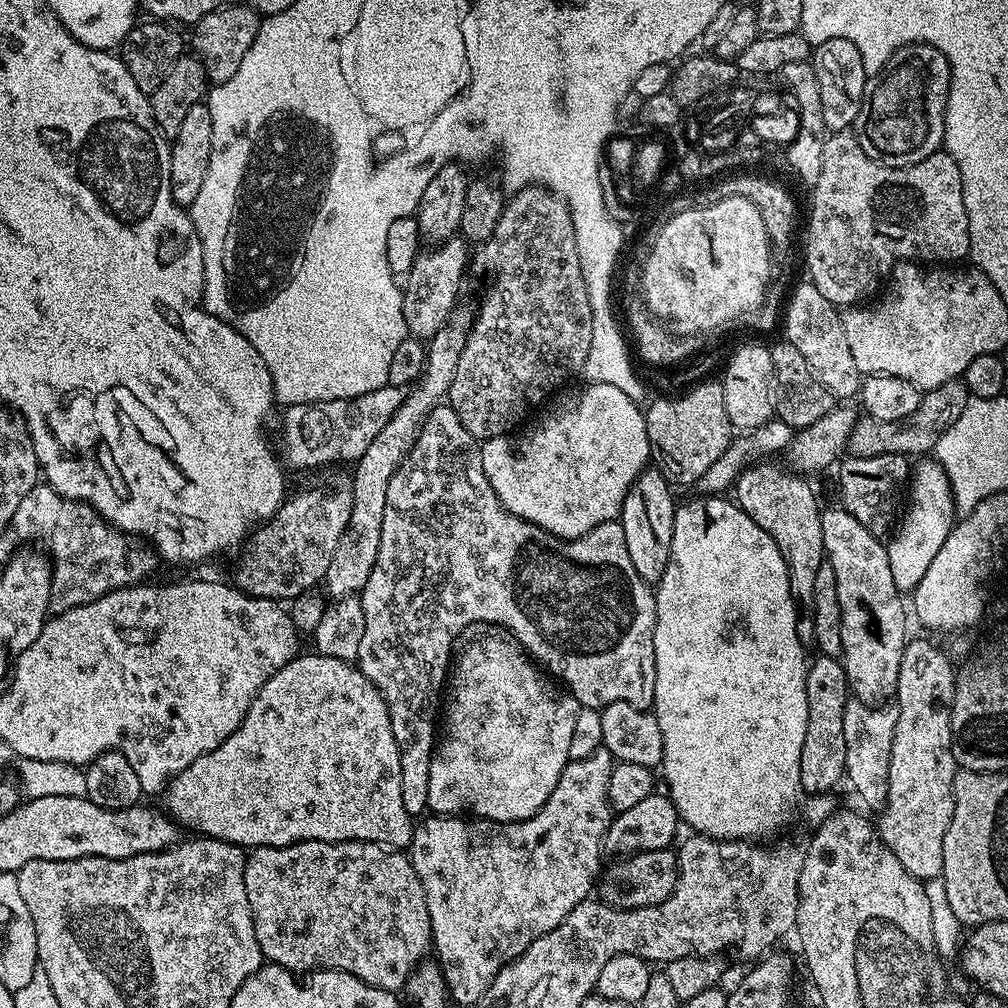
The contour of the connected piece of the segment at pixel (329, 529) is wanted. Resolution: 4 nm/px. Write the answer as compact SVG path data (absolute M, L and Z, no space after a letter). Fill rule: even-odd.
M340 476L285 499L275 516L251 533L243 549L244 557L236 564L235 587L249 596L277 602L288 602L291 596L300 596L315 584L317 587L326 570L330 570L330 558L338 550L342 530L350 522L351 509L352 486Z

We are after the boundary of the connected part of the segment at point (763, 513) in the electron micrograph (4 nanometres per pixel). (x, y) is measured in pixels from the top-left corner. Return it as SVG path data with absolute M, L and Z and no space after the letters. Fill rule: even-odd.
M757 462L744 469L734 485L734 500L766 534L770 534L770 538L774 538L774 546L778 546L788 567L792 597L801 609L808 610L812 607L818 566L826 563L820 517L822 504L816 501L816 492L804 481L807 479L803 475L789 470L783 463L772 463L776 462Z

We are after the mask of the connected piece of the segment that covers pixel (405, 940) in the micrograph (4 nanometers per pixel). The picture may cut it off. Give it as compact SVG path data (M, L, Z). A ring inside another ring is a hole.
M299 840L297 844L275 848L253 848L244 861L244 881L246 898L250 902L254 934L258 938L260 955L265 961L288 968L297 974L307 974L317 970L325 972L345 972L354 974L362 982L387 992L399 993L408 983L413 970L429 955L432 948L432 927L422 882L414 870L411 859L403 851L385 848L383 844L371 844L365 840L347 840L346 842L322 842L321 840Z

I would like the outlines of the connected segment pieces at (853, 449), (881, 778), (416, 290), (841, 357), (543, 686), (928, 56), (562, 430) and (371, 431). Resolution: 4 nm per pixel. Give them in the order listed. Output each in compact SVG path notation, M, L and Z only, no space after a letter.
M963 379L942 382L942 386L929 388L920 397L918 410L898 422L882 422L882 418L874 418L867 414L861 415L856 421L854 430L850 430L848 447L846 449L849 457L853 456L881 456L893 452L896 456L905 458L923 457L935 449L938 438L950 430L954 422L966 410L969 402L968 387L964 385Z
M852 698L844 706L842 734L846 734L847 783L852 783L854 791L864 804L879 810L888 803L888 783L890 782L890 750L894 742L894 726L898 726L898 710L894 706L864 704Z
M460 234L450 237L449 240L439 241L439 243L437 243L435 246L429 248L432 248L429 250L429 252L428 249L421 251L420 255L417 256L416 261L414 262L414 266L411 268L410 271L408 271L408 275L406 277L406 283L408 283L408 285L406 283L403 285L402 306L400 307L400 315L402 317L402 322L404 325L406 325L406 327L408 327L408 336L417 340L423 340L425 342L431 340L432 335L434 335L438 331L438 329L440 329L441 326L448 323L448 315L451 314L451 312L455 309L458 303L458 297L456 297L456 295L458 295L460 292L460 282L464 278L464 268L466 272L466 267L469 265L470 262L470 252L468 256L468 249L470 249L469 245L466 243L465 239Z
M803 282L796 289L791 289L782 312L783 335L806 358L806 366L810 366L810 374L832 392L833 397L855 397L860 391L862 373L854 366L854 357L850 354L850 346L846 342L846 330L842 330L842 315L837 305L831 304L815 288L811 282Z
M484 626L479 630L473 631L463 641L463 644L464 649L461 652L459 649L455 653L454 663L450 668L450 679L446 684L446 711L442 716L442 735L437 739L436 748L432 751L430 794L428 795L429 809L436 814L471 814L476 818L497 820L503 824L509 824L515 820L525 820L534 815L543 806L546 798L550 798L554 786L558 786L558 778L562 778L562 770L569 762L570 738L574 735L574 718L578 718L582 706L572 697L571 692L561 687L559 683L553 682L537 667L532 657L512 637L512 633L508 629L499 626Z
M929 44L899 48L883 68L865 79L862 106L854 125L858 146L870 158L891 168L917 164L941 151L951 81L952 67L942 50Z
M588 382L583 386L585 388L576 388L573 392L564 390L559 394L553 395L547 407L539 413L539 415L541 414L540 421L537 424L530 425L525 432L517 431L515 434L495 436L480 444L482 470L486 470L486 478L490 482L490 486L494 486L494 494L498 494L500 505L510 514L514 514L518 518L522 518L526 522L530 522L550 534L560 536L564 540L573 540L590 530L594 530L599 524L616 520L622 510L624 499L630 490L630 486L640 477L640 473L649 467L650 457L652 455L650 442L646 434L644 412L640 408L641 405L637 401L630 399L626 394L622 394L622 390L618 390L618 386L614 386L613 384L594 384Z
M387 384L357 398L289 405L284 410L284 456L289 460L287 463L298 468L316 468L338 460L358 460L383 426L392 420L405 401L407 391L407 388Z

